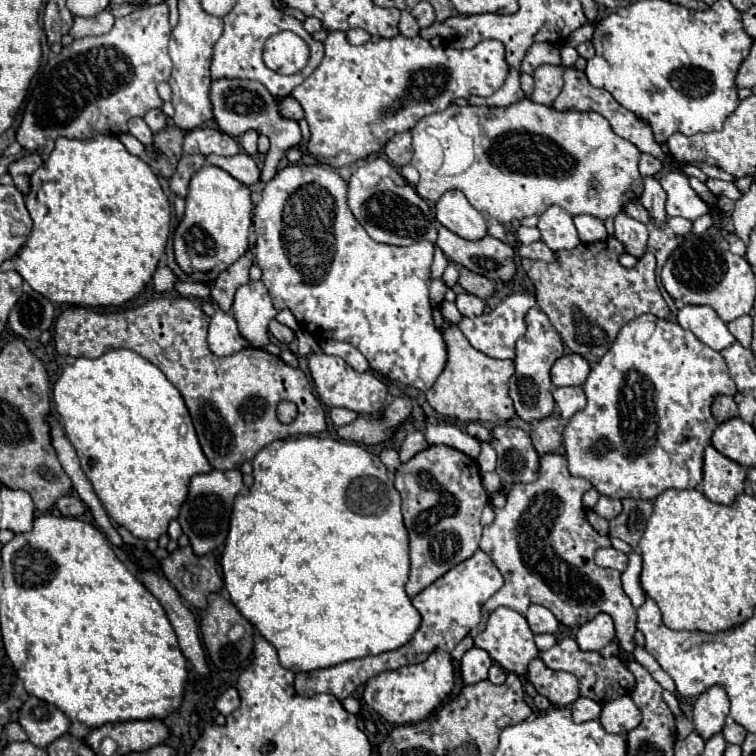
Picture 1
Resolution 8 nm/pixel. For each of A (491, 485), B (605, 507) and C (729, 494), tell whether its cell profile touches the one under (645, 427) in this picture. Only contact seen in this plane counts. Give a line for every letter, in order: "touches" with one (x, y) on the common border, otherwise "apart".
A: apart
B: touches (611, 497)
C: touches (702, 464)

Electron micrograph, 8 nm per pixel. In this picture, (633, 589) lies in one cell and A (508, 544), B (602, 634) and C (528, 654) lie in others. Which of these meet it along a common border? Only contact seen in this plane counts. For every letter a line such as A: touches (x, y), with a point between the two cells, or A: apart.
A: touches (625, 593)
B: apart
C: apart

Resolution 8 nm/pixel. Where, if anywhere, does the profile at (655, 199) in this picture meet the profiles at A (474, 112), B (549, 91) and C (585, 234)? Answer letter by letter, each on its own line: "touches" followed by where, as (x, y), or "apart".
A: touches (642, 188)
B: apart
C: apart

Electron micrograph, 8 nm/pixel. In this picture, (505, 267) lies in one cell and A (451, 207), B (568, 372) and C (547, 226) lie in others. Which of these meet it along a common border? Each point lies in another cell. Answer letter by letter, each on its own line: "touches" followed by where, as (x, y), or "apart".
A: touches (460, 235)
B: apart
C: apart

